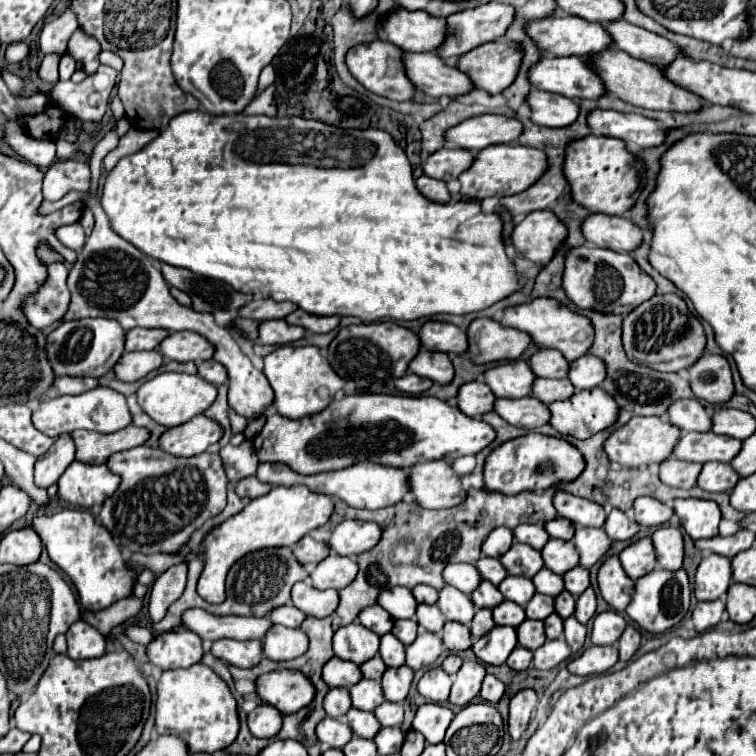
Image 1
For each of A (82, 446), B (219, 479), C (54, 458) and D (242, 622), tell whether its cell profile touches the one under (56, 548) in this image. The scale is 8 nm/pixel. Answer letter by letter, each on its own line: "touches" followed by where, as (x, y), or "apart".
A: apart
B: touches (108, 531)
C: apart
D: apart

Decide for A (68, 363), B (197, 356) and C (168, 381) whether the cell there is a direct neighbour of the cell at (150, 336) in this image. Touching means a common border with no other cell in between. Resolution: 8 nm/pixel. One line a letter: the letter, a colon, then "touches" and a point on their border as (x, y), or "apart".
A: touches (123, 341)
B: touches (162, 340)
C: apart

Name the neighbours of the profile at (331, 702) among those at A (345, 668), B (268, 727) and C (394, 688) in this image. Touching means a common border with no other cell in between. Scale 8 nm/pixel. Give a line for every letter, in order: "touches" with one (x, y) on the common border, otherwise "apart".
A: touches (339, 686)
B: apart
C: apart

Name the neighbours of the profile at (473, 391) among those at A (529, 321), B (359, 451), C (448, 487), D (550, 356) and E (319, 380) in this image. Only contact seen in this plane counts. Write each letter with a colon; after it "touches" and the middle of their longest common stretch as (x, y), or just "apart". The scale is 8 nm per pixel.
A: apart
B: touches (465, 413)
C: apart
D: apart
E: apart

